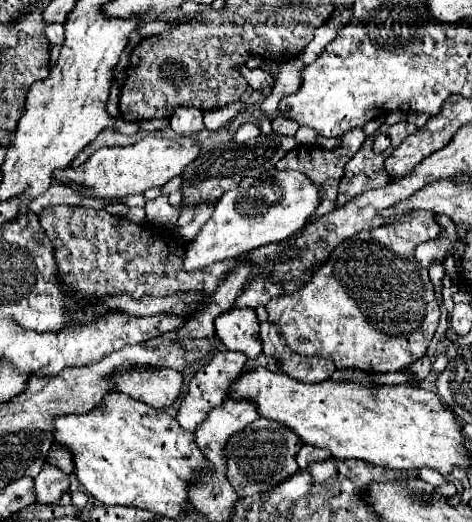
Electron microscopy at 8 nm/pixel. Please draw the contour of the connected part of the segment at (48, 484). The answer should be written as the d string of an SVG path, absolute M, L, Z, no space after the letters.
M45 463L41 473L35 477L37 503L55 505L67 489L69 489L69 477L63 471L57 471L57 467L49 463Z

